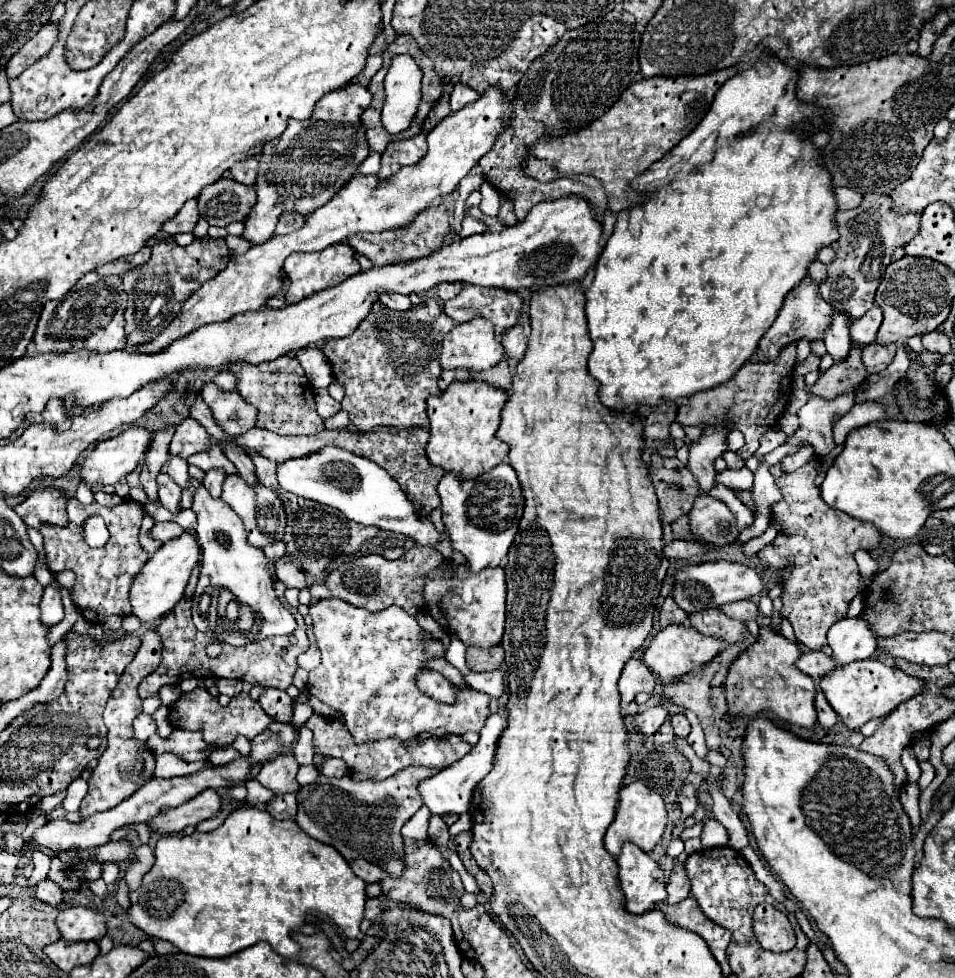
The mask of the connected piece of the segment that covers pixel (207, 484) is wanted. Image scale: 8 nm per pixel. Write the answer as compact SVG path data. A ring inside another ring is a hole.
M211 469L203 477L203 487L211 493L211 497L221 497L221 485L225 481L225 471L221 469Z

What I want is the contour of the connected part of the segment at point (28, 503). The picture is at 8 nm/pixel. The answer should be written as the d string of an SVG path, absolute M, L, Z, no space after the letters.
M43 485L27 495L23 503L15 507L15 513L25 521L29 527L39 527L41 523L49 525L67 525L67 495L59 487Z

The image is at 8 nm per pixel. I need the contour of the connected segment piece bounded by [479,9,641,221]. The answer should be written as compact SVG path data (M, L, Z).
M613 9L583 27L567 31L555 47L549 47L539 55L539 59L531 61L529 71L515 87L515 123L503 129L503 135L495 139L491 151L479 161L485 179L513 203L517 221L523 221L533 205L559 199L563 195L585 197L597 205L597 213L603 217L607 195L599 179L593 179L593 175L573 175L541 183L535 177L525 175L523 161L527 159L531 145L539 143L539 137L559 137L585 129L619 99L629 83L639 77L639 43L641 33L635 29L635 17L627 11Z

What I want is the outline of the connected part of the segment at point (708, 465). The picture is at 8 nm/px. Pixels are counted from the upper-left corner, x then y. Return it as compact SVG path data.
M705 427L703 435L697 443L691 445L687 469L695 475L699 483L699 493L709 493L715 485L715 459L727 451L725 431L715 427Z

